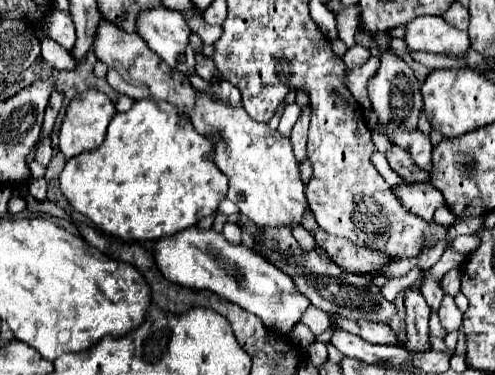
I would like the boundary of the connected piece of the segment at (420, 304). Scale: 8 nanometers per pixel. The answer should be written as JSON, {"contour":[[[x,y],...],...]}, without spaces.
{"contour":[[[406,289],[406,351],[410,353],[426,353],[432,349],[430,345],[430,331],[428,331],[428,319],[430,319],[430,307],[420,291]]]}

